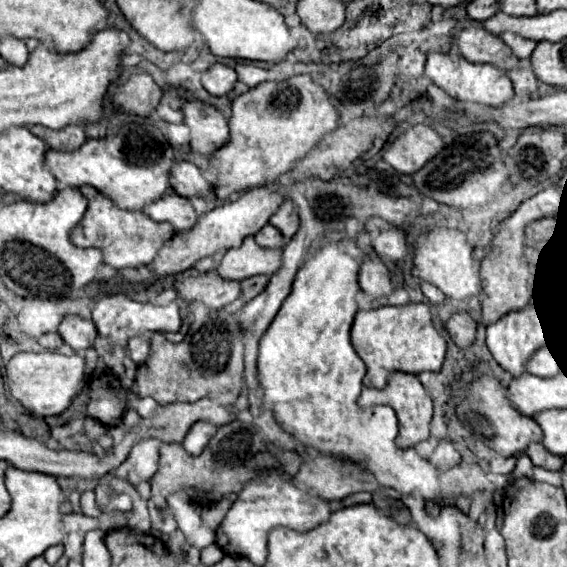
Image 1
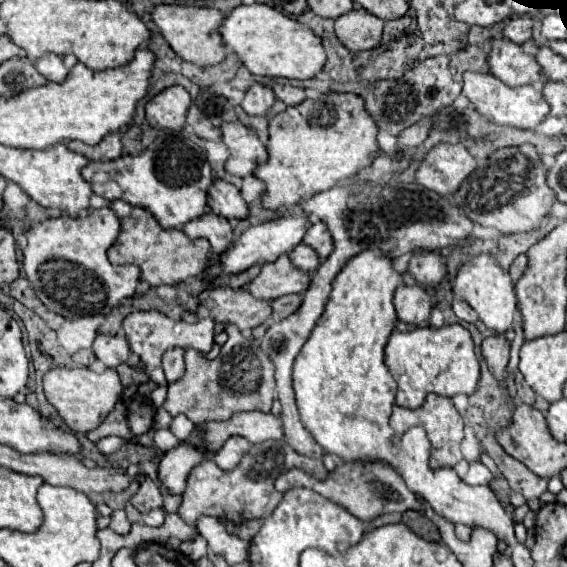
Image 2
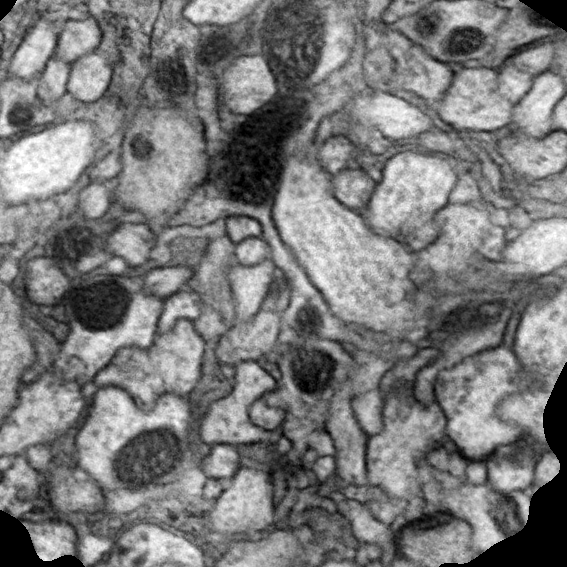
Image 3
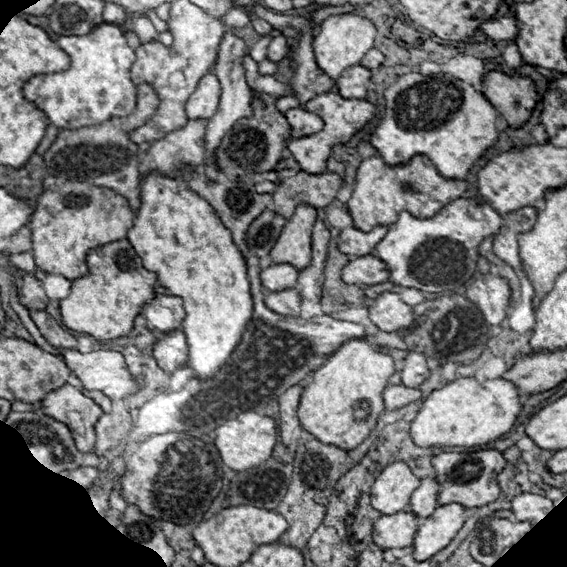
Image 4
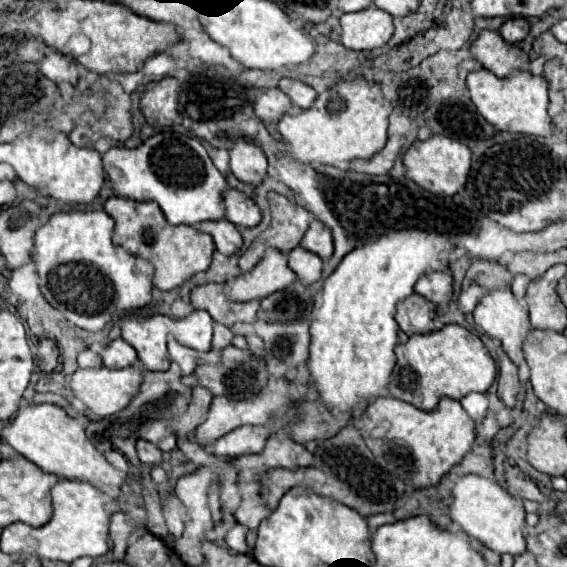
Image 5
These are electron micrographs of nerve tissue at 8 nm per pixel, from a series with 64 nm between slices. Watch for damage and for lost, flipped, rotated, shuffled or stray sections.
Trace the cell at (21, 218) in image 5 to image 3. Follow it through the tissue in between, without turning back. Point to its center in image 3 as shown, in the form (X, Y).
(68, 495)

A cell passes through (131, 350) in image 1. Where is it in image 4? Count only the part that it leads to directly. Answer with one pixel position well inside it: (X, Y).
(303, 122)

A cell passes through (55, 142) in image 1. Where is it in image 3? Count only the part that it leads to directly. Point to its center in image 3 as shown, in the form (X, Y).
(48, 347)

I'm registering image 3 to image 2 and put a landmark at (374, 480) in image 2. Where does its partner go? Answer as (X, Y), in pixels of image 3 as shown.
(473, 314)

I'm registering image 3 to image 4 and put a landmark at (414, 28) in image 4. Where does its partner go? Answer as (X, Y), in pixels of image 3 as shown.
(181, 526)

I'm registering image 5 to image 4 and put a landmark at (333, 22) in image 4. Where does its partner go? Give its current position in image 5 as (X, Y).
(91, 412)

